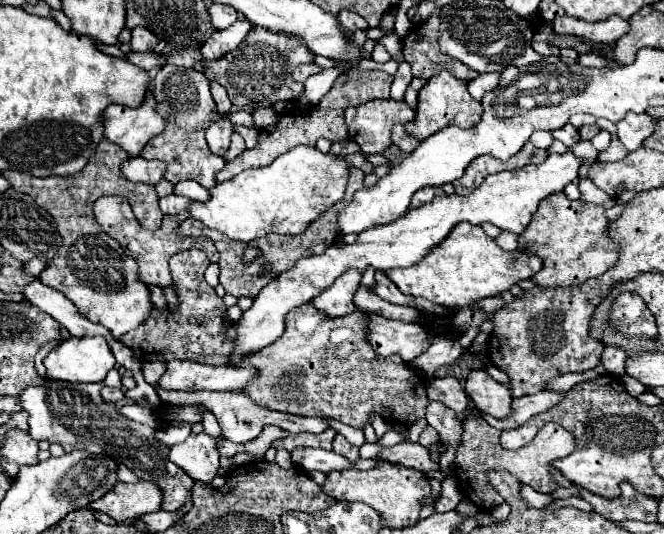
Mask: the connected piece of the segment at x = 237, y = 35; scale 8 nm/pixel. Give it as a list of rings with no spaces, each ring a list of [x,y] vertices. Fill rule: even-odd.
[[[235,21],[235,25],[231,25],[229,29],[215,31],[201,47],[203,61],[215,61],[215,59],[221,59],[225,53],[233,51],[245,39],[249,29],[251,25],[247,21]]]

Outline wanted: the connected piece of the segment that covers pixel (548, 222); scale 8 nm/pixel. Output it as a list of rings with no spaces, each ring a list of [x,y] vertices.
[[[563,191],[545,197],[539,203],[539,209],[533,213],[531,223],[519,235],[521,243],[529,247],[529,251],[543,259],[541,271],[533,277],[537,285],[557,287],[557,285],[579,285],[589,277],[597,277],[611,269],[619,259],[619,245],[609,235],[611,221],[605,215],[605,207],[587,203],[587,201],[571,201]]]

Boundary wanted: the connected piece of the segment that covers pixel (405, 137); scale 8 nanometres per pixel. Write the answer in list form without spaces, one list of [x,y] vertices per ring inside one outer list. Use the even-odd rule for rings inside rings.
[[[395,125],[395,127],[393,127],[391,139],[393,139],[393,143],[395,143],[401,151],[405,151],[405,153],[415,151],[415,147],[421,143],[421,139],[417,139],[415,135],[409,135],[403,125]]]

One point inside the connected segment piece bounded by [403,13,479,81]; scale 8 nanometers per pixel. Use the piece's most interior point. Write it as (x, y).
(420, 49)

